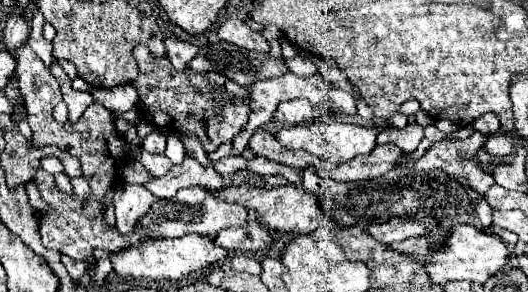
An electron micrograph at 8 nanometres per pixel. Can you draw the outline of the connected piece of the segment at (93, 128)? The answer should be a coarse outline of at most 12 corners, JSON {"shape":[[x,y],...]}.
{"shape":[[28,44],[16,54],[34,148],[58,146],[82,164],[102,208],[128,162],[112,113],[90,104],[56,122],[62,92]]}

